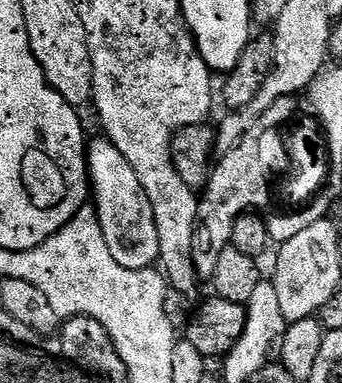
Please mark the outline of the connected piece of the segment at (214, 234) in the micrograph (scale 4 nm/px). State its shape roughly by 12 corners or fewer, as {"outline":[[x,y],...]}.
{"outline":[[281,98],[212,165],[197,201],[193,269],[212,281],[235,222],[269,200],[286,159]]}

